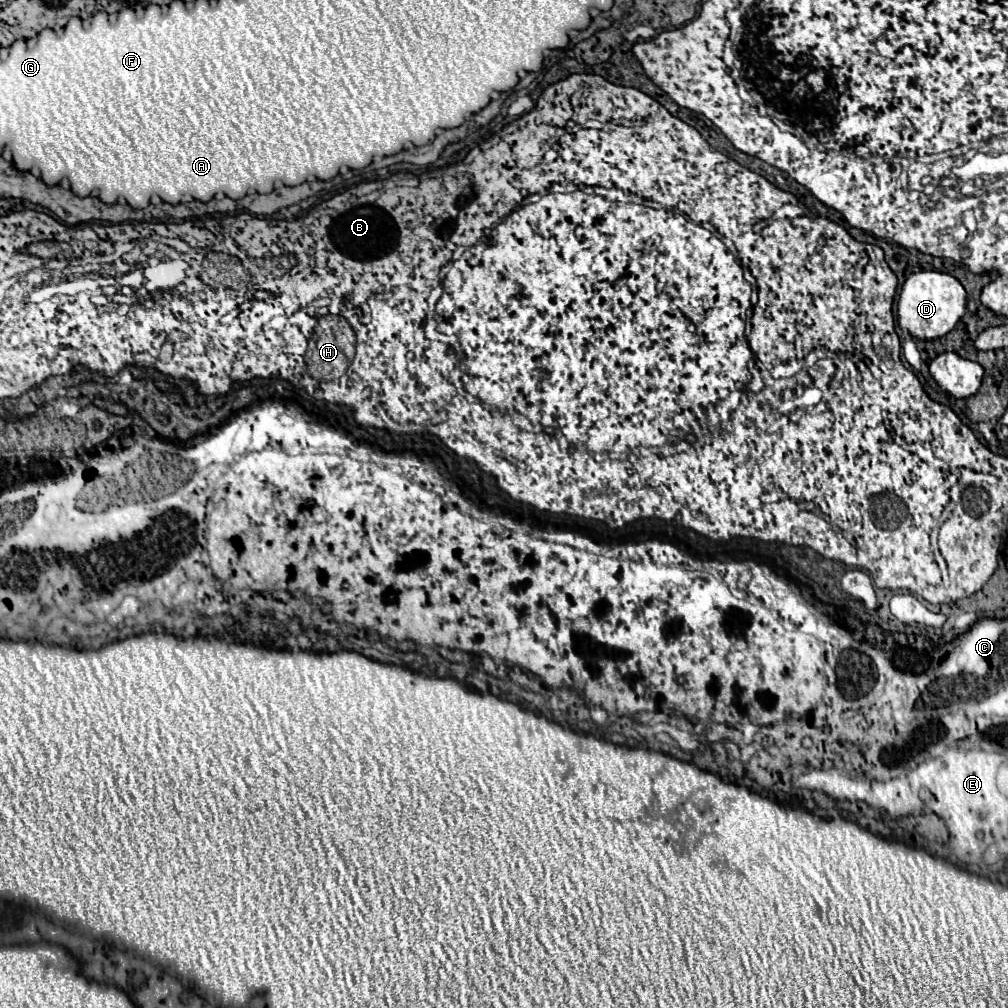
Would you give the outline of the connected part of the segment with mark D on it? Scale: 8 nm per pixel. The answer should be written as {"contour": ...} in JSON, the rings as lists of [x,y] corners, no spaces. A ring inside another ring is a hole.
{"contour":[[[942,271],[912,273],[900,291],[898,299],[898,325],[908,329],[916,339],[938,339],[956,327],[966,311],[966,291],[962,283]]]}

